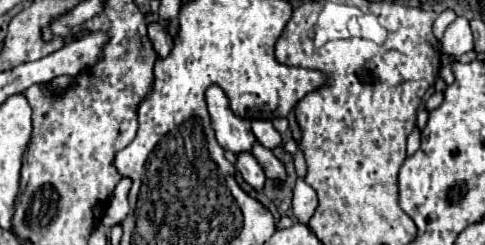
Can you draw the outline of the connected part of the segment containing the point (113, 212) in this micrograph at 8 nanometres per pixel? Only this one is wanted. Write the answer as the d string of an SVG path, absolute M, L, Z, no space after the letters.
M121 179L121 181L117 183L115 193L113 193L113 197L111 197L111 203L109 203L109 207L107 207L107 211L105 211L103 219L101 219L101 223L103 223L107 229L111 229L113 225L123 223L123 219L127 217L127 213L129 213L127 191L129 191L129 187L131 187L131 179Z

